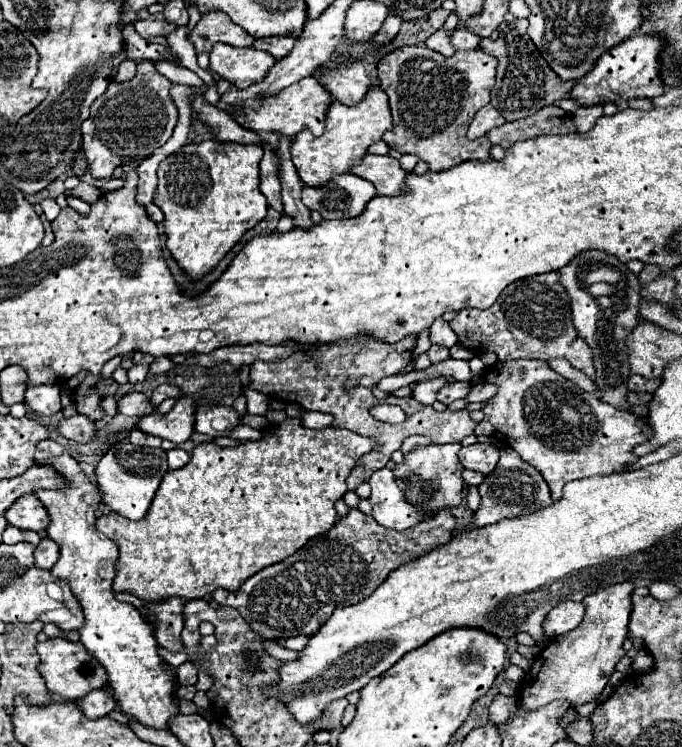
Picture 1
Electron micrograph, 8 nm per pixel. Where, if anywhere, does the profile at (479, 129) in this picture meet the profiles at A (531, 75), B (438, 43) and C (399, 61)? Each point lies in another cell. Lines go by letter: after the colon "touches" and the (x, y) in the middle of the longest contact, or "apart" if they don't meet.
A: touches (498, 111)
B: apart
C: touches (470, 122)

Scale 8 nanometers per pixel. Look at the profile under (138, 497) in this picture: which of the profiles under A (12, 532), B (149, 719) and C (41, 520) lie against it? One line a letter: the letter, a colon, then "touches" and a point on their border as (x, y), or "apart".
A: apart
B: touches (98, 490)
C: apart

